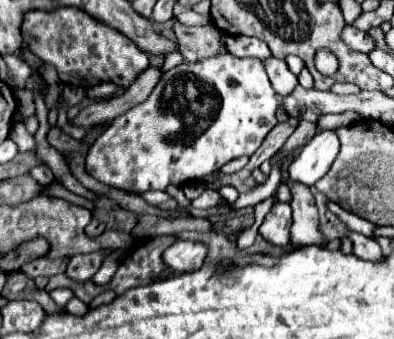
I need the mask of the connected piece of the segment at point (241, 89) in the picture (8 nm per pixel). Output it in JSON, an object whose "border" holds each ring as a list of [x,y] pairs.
{"border":[[[225,54],[201,60],[199,64],[183,62],[161,76],[145,102],[117,116],[91,144],[87,153],[87,172],[101,184],[137,194],[145,190],[165,190],[169,184],[181,186],[199,180],[233,158],[251,156],[267,132],[277,124],[277,108],[277,94],[259,58],[235,58]]]}

